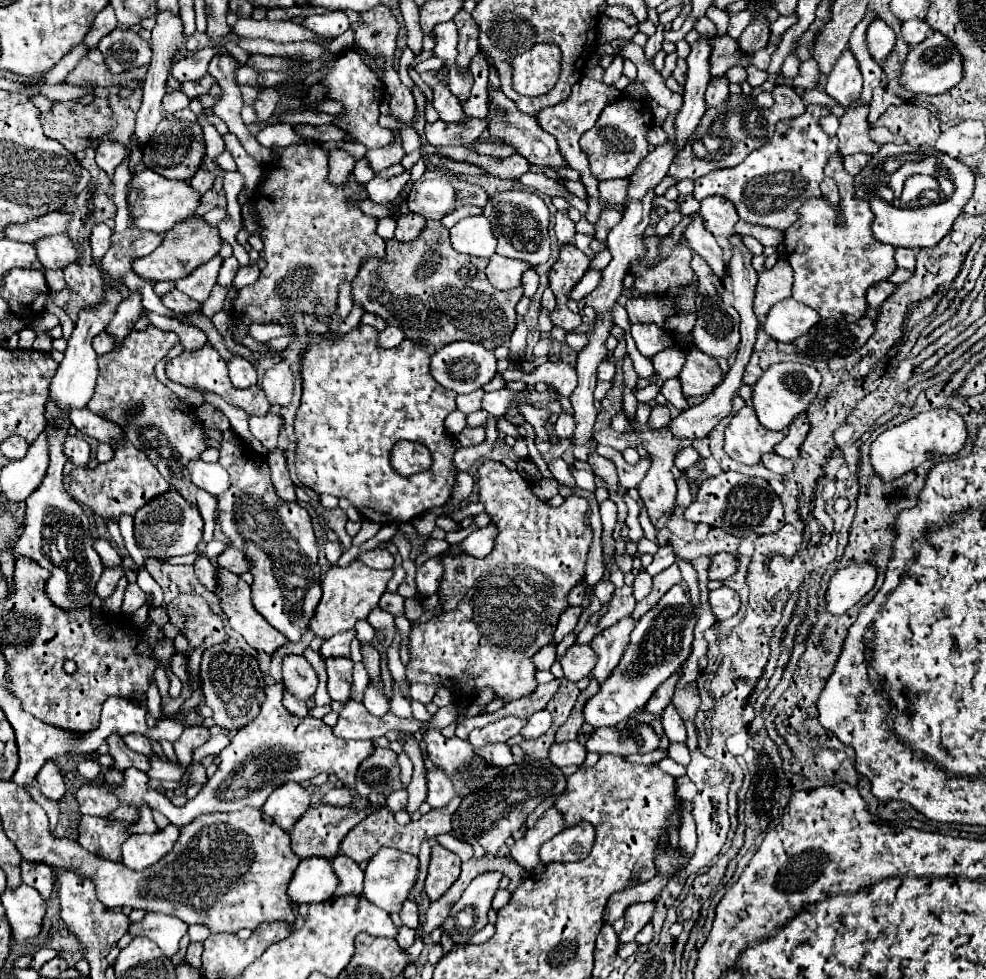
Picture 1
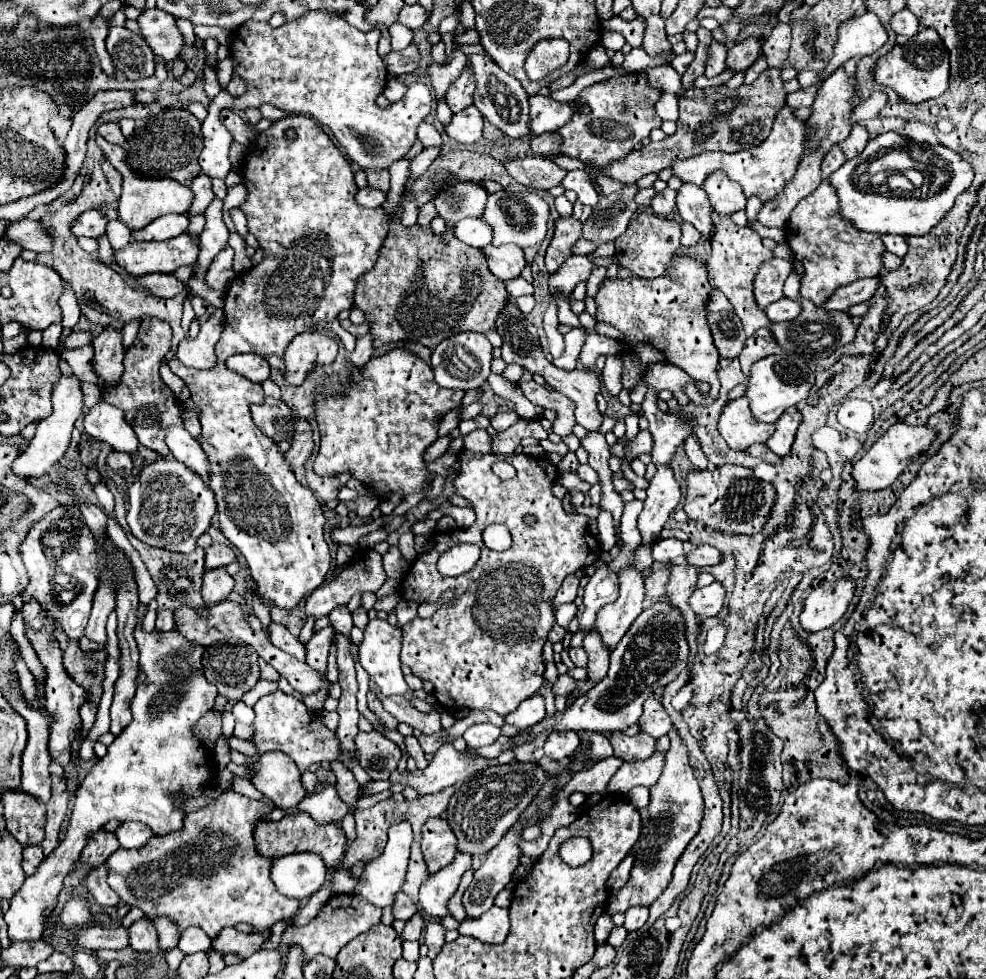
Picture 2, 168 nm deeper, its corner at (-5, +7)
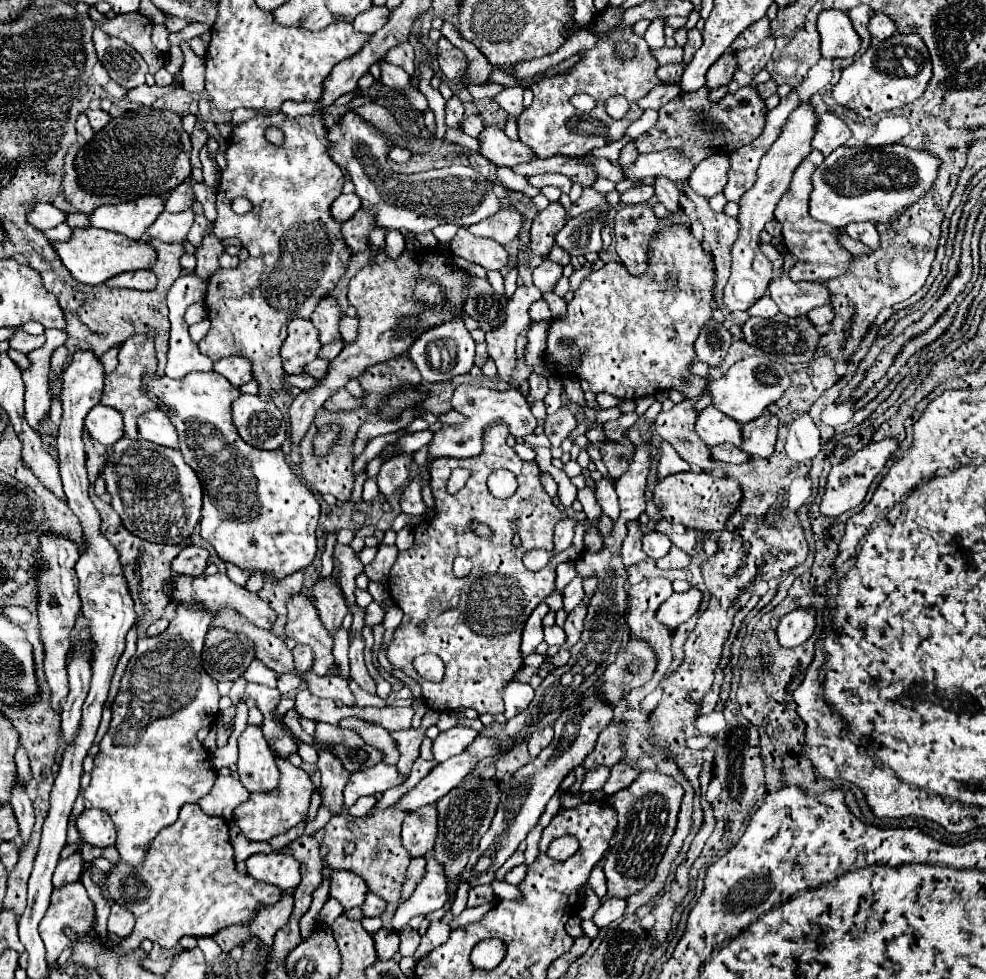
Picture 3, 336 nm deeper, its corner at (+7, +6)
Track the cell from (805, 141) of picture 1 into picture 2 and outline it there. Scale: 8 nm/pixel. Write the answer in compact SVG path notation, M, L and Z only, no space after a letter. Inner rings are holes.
M783 107L777 117L775 117L775 125L771 135L767 137L767 141L763 141L761 145L757 145L755 149L747 149L747 151L737 151L737 153L703 153L685 161L677 161L673 163L673 173L681 177L683 183L693 183L693 185L703 185L705 179L715 173L715 171L723 171L729 179L737 181L743 187L745 197L757 195L763 203L773 201L787 185L787 181L793 181L799 161L805 155L805 143L811 139L811 127L807 125L807 121L799 121L793 113L793 107Z

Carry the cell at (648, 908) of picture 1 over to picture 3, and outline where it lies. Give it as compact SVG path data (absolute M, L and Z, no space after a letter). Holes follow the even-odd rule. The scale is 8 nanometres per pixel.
M641 772L631 786L609 798L609 804L615 808L619 822L615 828L615 838L609 842L603 866L607 878L607 898L627 898L655 878L655 868L661 862L661 856L677 824L681 798L683 788L671 776L663 776L661 772Z

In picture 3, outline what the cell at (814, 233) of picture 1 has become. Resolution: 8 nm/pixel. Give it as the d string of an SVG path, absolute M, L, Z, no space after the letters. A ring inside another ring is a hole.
M811 150L811 154L803 160L803 164L797 166L795 176L791 178L791 184L787 192L781 196L779 206L775 208L775 218L783 226L783 240L785 246L791 254L797 256L797 264L789 270L789 276L795 282L801 280L827 280L827 278L837 278L843 274L851 262L851 254L837 242L837 232L831 226L825 226L823 222L815 222L809 216L809 194L811 194L811 174L815 168L823 162L823 154L819 150Z

